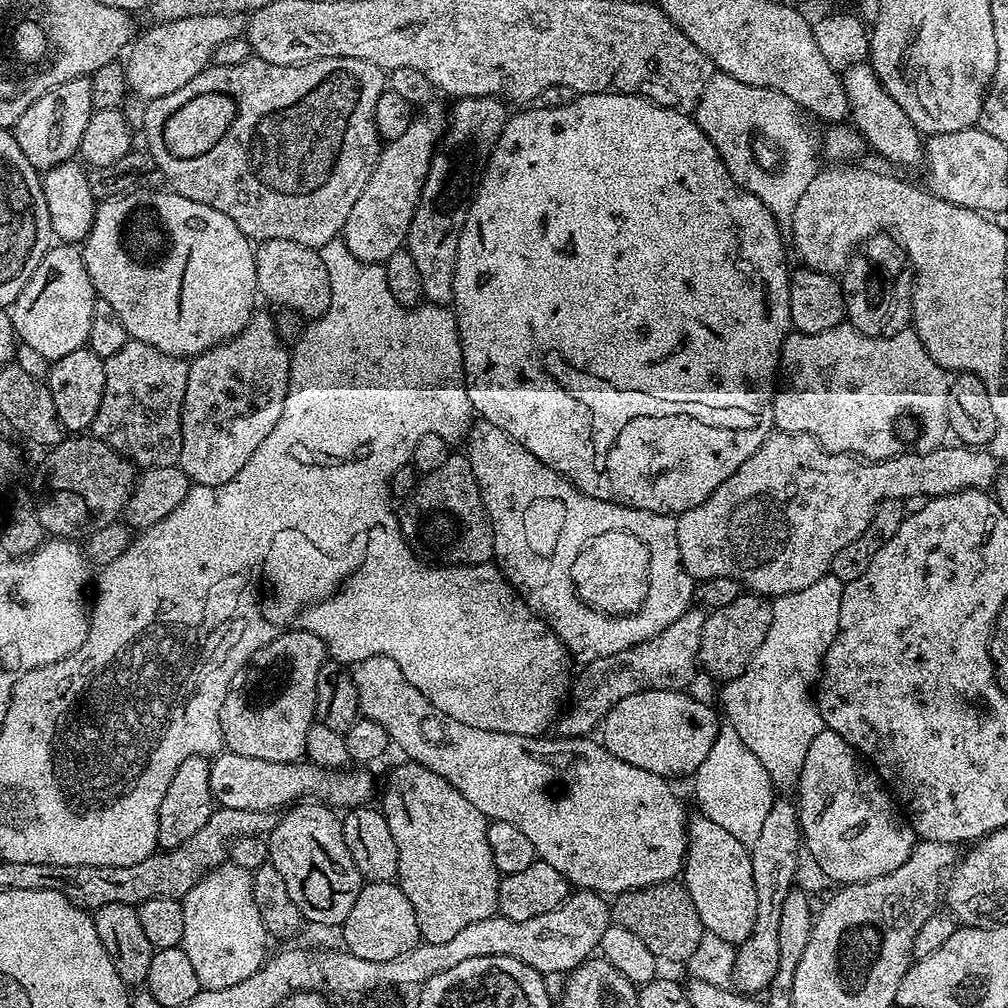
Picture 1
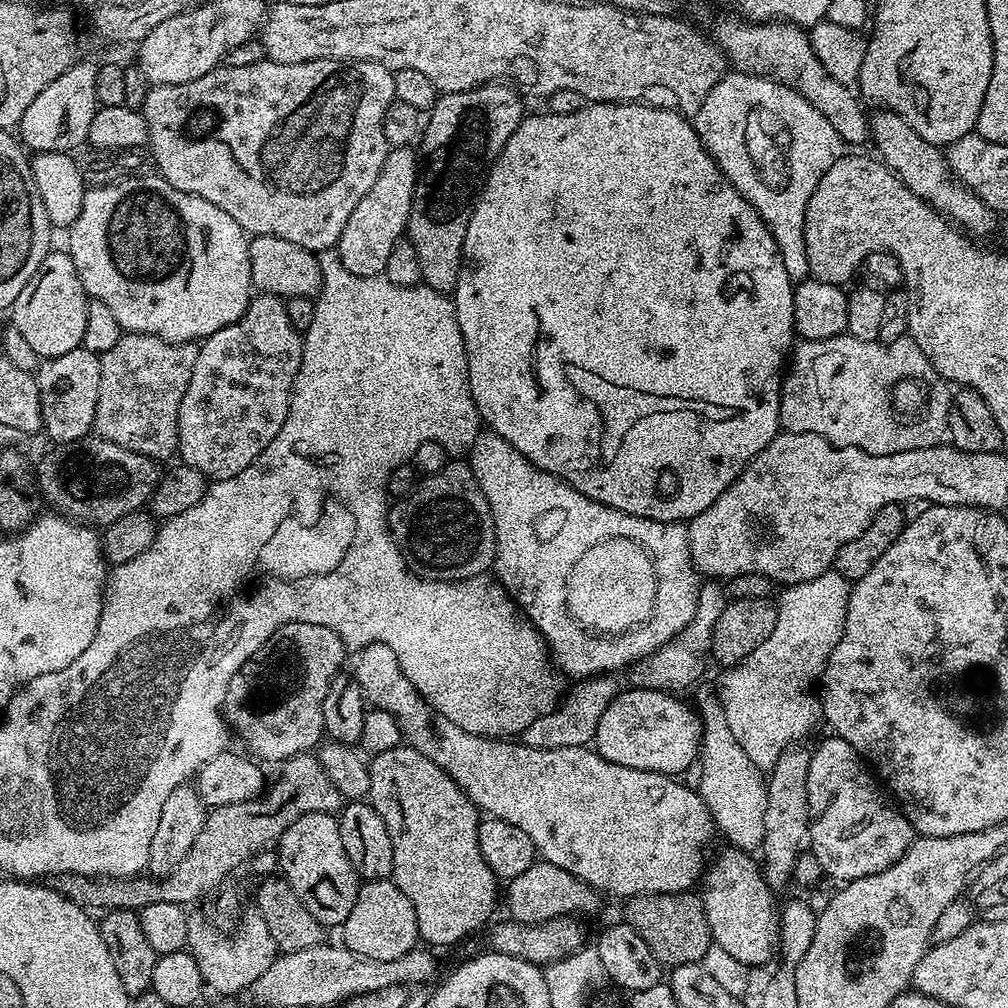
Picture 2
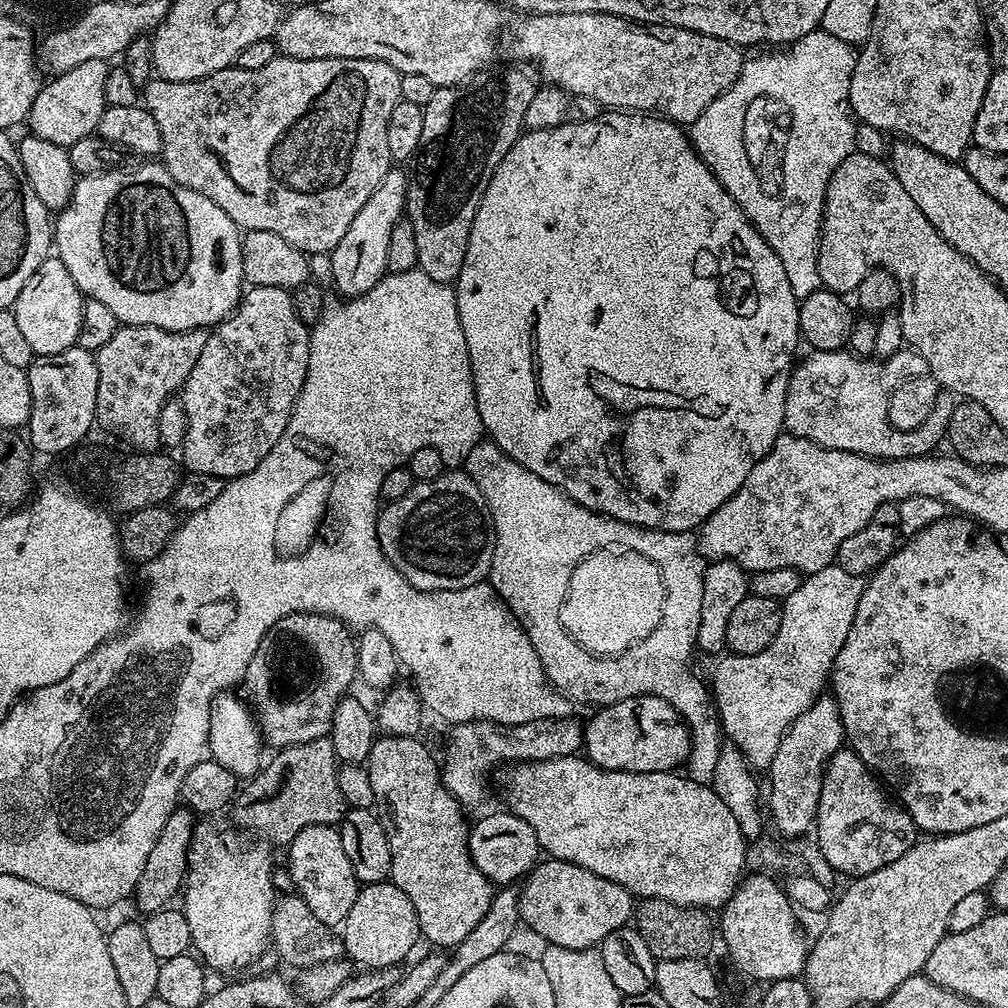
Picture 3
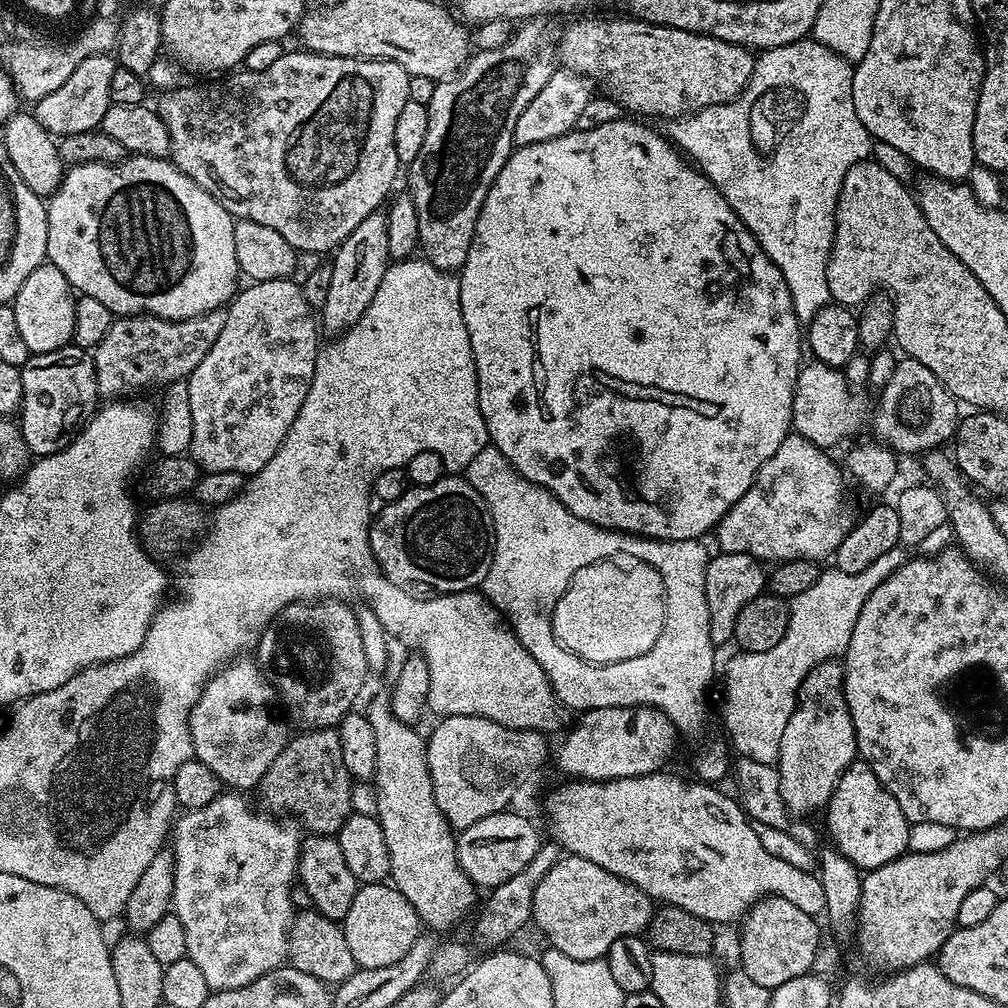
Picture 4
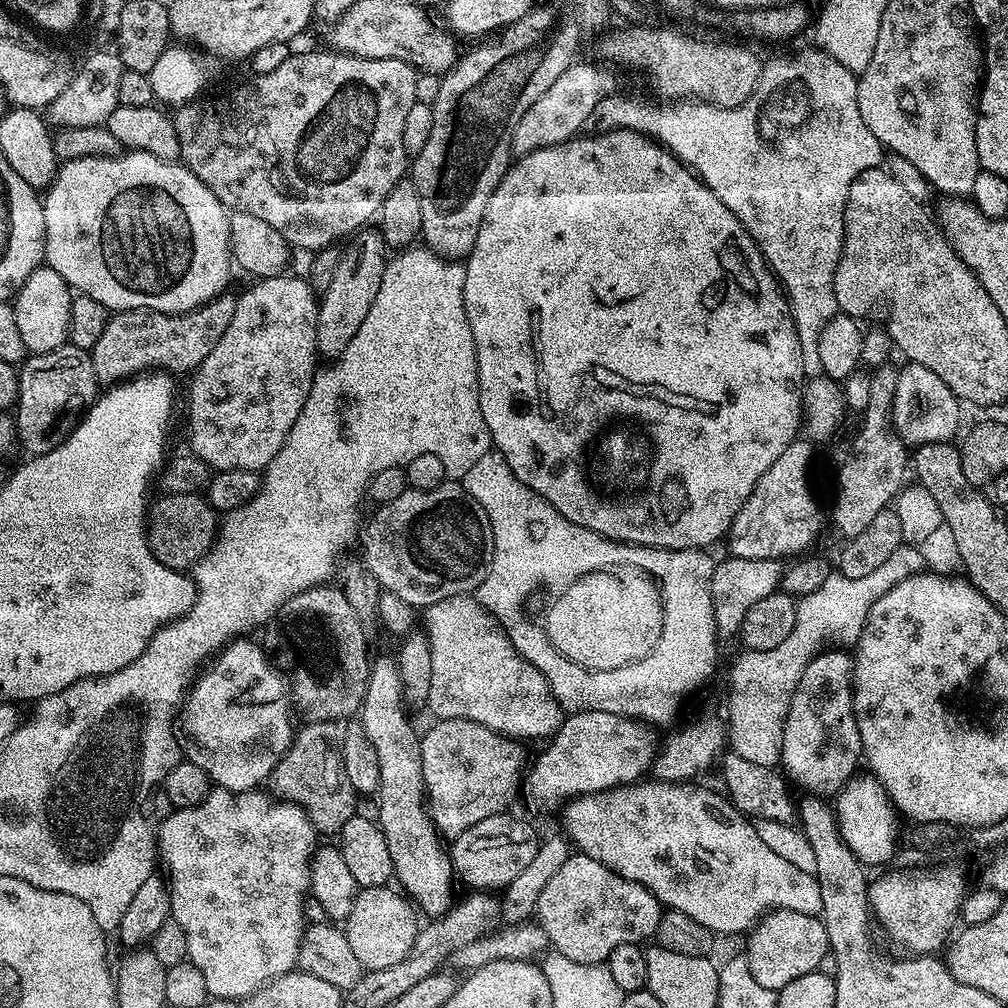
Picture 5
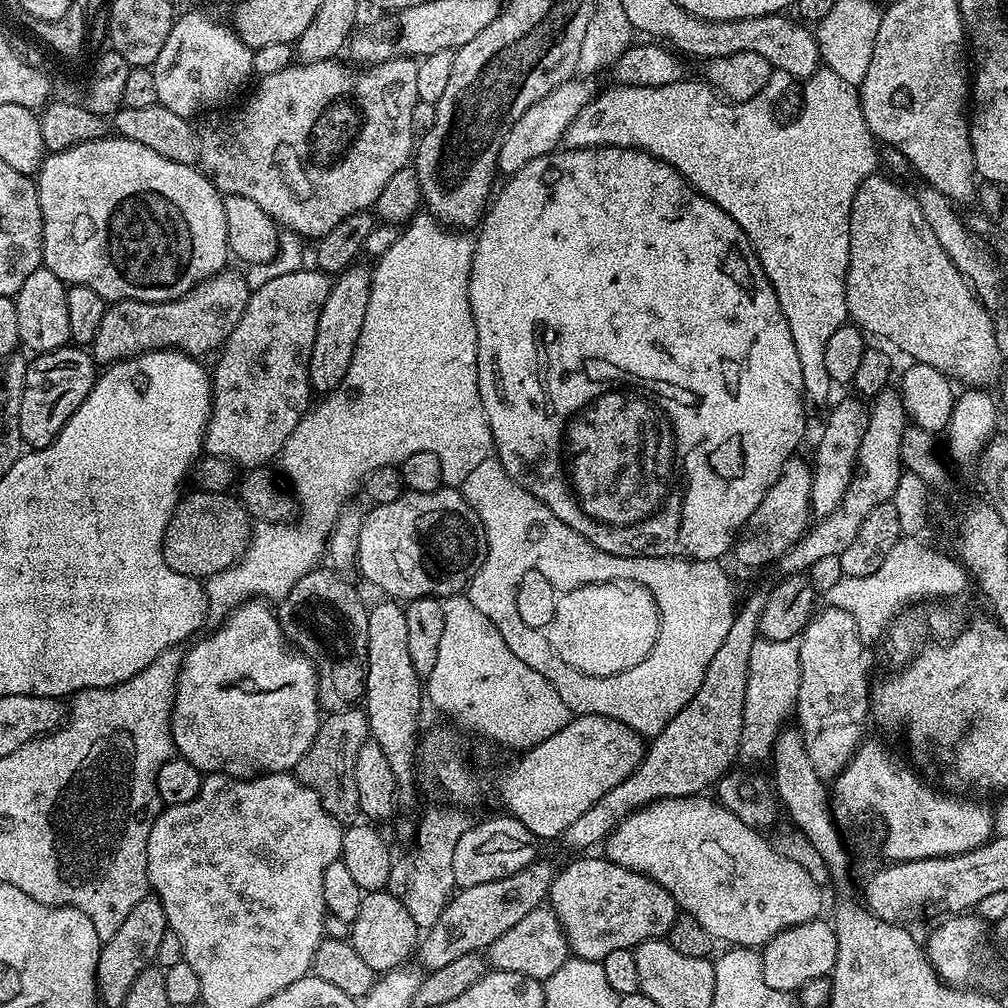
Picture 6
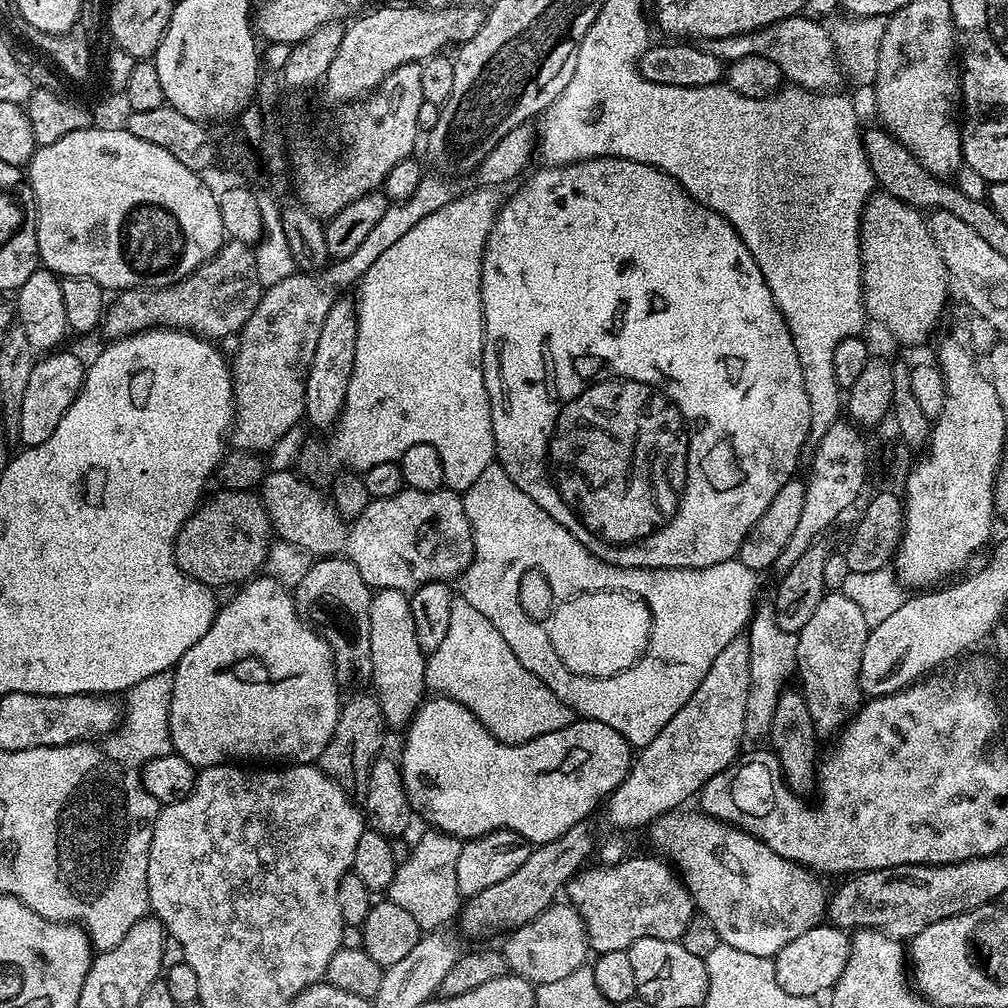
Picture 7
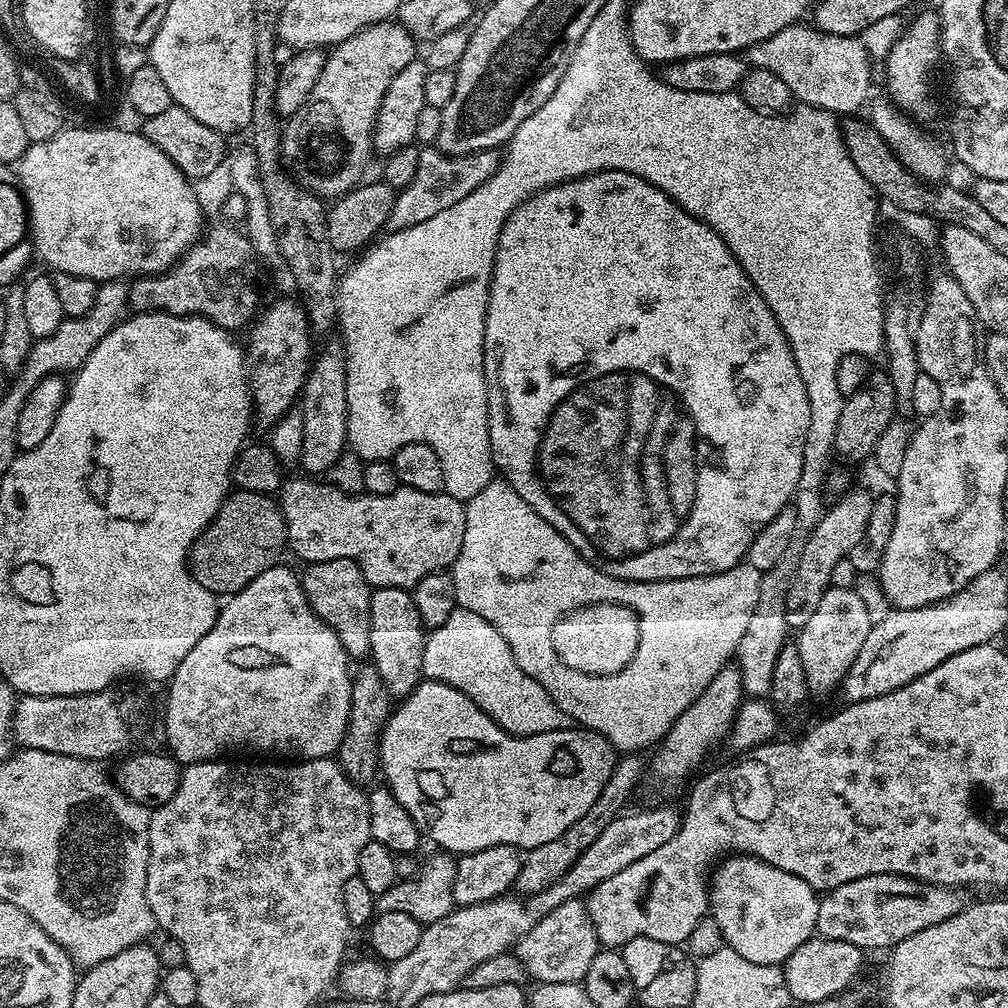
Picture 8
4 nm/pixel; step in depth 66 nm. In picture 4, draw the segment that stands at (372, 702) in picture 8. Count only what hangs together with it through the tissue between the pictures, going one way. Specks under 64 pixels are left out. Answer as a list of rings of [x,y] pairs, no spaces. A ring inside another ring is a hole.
[[[313,728],[311,730],[301,731],[300,736],[296,736],[287,741],[282,750],[282,754],[278,754],[278,758],[274,758],[274,762],[270,766],[270,770],[266,770],[266,774],[260,779],[258,785],[258,793],[277,813],[293,812],[299,823],[303,825],[309,833],[317,836],[331,836],[339,833],[340,827],[346,822],[346,818],[352,815],[351,806],[351,790],[354,781],[348,775],[346,770],[346,762],[342,762],[342,742],[340,741],[340,733],[336,728]]]

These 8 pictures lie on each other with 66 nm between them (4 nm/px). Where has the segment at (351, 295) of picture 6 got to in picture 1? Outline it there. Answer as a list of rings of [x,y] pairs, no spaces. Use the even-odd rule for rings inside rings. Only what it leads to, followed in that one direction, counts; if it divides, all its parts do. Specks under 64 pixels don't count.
[[[436,103],[423,105],[413,115],[412,124],[406,126],[406,134],[397,140],[387,141],[381,147],[374,174],[370,174],[366,190],[358,194],[358,202],[354,202],[354,210],[350,210],[350,218],[346,218],[343,242],[350,254],[362,262],[383,264],[390,258],[390,254],[401,251],[407,241],[410,222],[414,218],[414,210],[430,170],[432,156],[446,127],[446,108]]]

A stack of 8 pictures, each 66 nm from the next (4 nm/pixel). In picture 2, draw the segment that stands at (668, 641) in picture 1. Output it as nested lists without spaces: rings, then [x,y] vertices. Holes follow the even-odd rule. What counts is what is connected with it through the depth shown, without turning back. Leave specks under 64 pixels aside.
[[[704,582],[700,585],[698,610],[694,610],[694,618],[673,640],[665,644],[658,652],[653,652],[647,660],[637,663],[627,673],[628,684],[633,688],[653,688],[659,692],[683,693],[683,688],[691,689],[705,679],[704,663],[709,663],[714,638],[714,626],[718,626],[718,618],[722,618],[722,610],[726,603],[726,592],[716,582]],[[612,674],[590,676],[587,680],[573,683],[572,689],[567,689],[558,707],[550,710],[550,714],[542,714],[542,718],[534,718],[530,726],[522,734],[522,742],[526,746],[534,746],[542,750],[562,750],[562,746],[578,746],[587,748],[595,741],[598,721],[606,714],[606,706],[616,697],[617,677]]]

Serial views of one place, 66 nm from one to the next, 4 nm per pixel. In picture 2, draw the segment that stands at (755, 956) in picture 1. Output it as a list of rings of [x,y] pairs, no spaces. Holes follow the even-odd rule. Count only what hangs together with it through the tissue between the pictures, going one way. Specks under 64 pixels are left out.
[[[804,746],[785,750],[782,758],[767,773],[765,836],[762,845],[764,880],[773,890],[784,888],[796,868],[800,847],[808,844],[808,799],[806,798],[806,770],[810,770],[811,751]]]

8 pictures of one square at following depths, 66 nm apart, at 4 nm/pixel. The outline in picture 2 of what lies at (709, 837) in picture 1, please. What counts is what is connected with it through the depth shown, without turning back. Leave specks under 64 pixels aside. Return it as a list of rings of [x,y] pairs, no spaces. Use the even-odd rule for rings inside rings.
[[[731,846],[724,849],[716,856],[716,861],[711,861],[706,875],[702,880],[702,899],[706,910],[706,922],[710,926],[712,943],[722,946],[730,958],[736,960],[737,965],[764,964],[771,956],[775,957],[779,949],[779,924],[780,913],[778,902],[774,897],[774,890],[764,880],[761,865],[751,860],[753,858],[747,851]]]

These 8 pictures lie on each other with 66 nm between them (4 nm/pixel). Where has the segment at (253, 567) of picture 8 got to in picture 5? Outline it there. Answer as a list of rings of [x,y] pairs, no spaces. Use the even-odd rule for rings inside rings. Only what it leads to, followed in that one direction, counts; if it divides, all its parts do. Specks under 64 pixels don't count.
[[[187,492],[186,494],[164,494],[161,500],[155,503],[149,529],[149,540],[152,546],[152,553],[158,562],[162,562],[162,566],[167,568],[175,568],[177,570],[192,570],[200,563],[210,552],[218,540],[218,530],[216,534],[216,518],[218,512],[212,507],[211,501],[207,495],[199,492]]]

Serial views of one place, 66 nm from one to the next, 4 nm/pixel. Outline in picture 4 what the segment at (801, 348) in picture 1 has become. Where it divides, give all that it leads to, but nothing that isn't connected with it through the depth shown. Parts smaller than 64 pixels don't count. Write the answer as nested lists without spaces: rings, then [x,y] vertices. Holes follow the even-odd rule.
[[[901,359],[890,382],[879,389],[878,396],[880,401],[877,402],[876,413],[872,416],[872,428],[877,432],[876,436],[893,452],[923,454],[947,445],[947,440],[949,443],[955,437],[958,427],[958,401],[945,390],[938,377],[930,374],[926,366],[922,366],[922,362]],[[819,362],[805,363],[800,369],[794,390],[792,427],[795,435],[831,449],[831,444],[852,436],[860,428],[860,404],[852,397],[853,389],[839,368],[831,368]],[[924,403],[928,403],[928,413],[925,416]]]

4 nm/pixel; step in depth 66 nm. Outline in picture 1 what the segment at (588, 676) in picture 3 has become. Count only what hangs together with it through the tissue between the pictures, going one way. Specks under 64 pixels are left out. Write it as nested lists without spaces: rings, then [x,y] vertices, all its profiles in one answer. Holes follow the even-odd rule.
[[[473,419],[472,429],[466,437],[467,444],[466,455],[482,494],[488,521],[494,530],[494,563],[510,582],[512,589],[524,599],[526,606],[530,606],[532,612],[552,627],[573,661],[580,660],[581,665],[586,665],[646,642],[662,634],[670,622],[678,622],[678,618],[682,618],[682,614],[693,607],[694,581],[682,566],[682,554],[678,554],[676,517],[654,514],[654,510],[638,510],[634,506],[602,502],[602,498],[590,498],[590,494],[575,488],[562,474],[550,470],[546,462],[538,462],[538,458],[534,458],[534,454],[530,454],[522,442],[514,442],[514,438],[510,438],[506,430],[498,430],[494,422]],[[607,532],[634,534],[634,538],[643,540],[648,548],[648,593],[637,612],[622,616],[605,614],[596,611],[576,595],[572,581],[574,558],[578,558],[581,550],[591,540],[598,538],[598,534]]]

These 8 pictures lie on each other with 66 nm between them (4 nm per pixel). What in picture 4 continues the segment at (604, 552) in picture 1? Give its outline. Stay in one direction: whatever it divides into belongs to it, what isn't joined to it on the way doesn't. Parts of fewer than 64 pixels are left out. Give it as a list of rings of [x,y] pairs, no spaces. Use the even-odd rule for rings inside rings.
[[[617,556],[611,560],[599,560],[590,566],[582,566],[572,576],[570,586],[558,598],[552,611],[552,629],[558,643],[568,652],[573,652],[580,660],[591,664],[613,664],[626,662],[646,654],[658,642],[664,625],[664,583],[646,562],[629,556]]]

